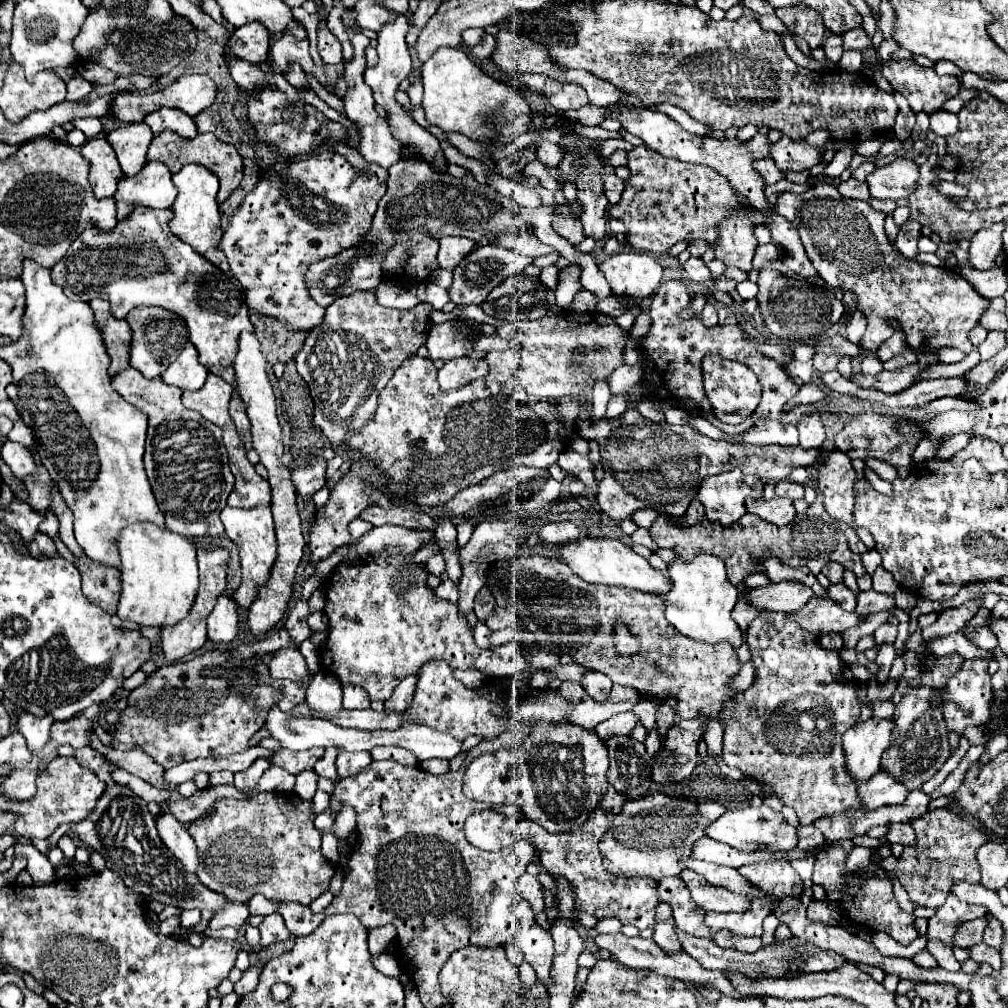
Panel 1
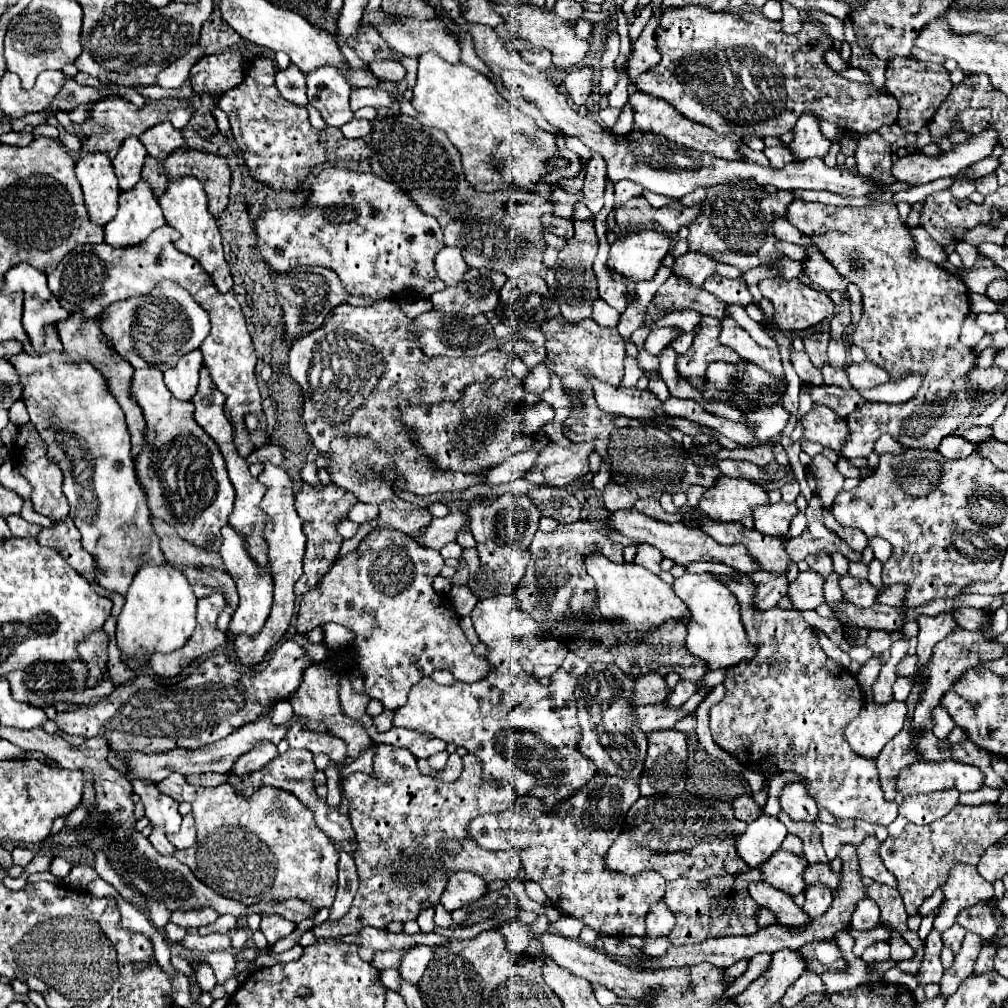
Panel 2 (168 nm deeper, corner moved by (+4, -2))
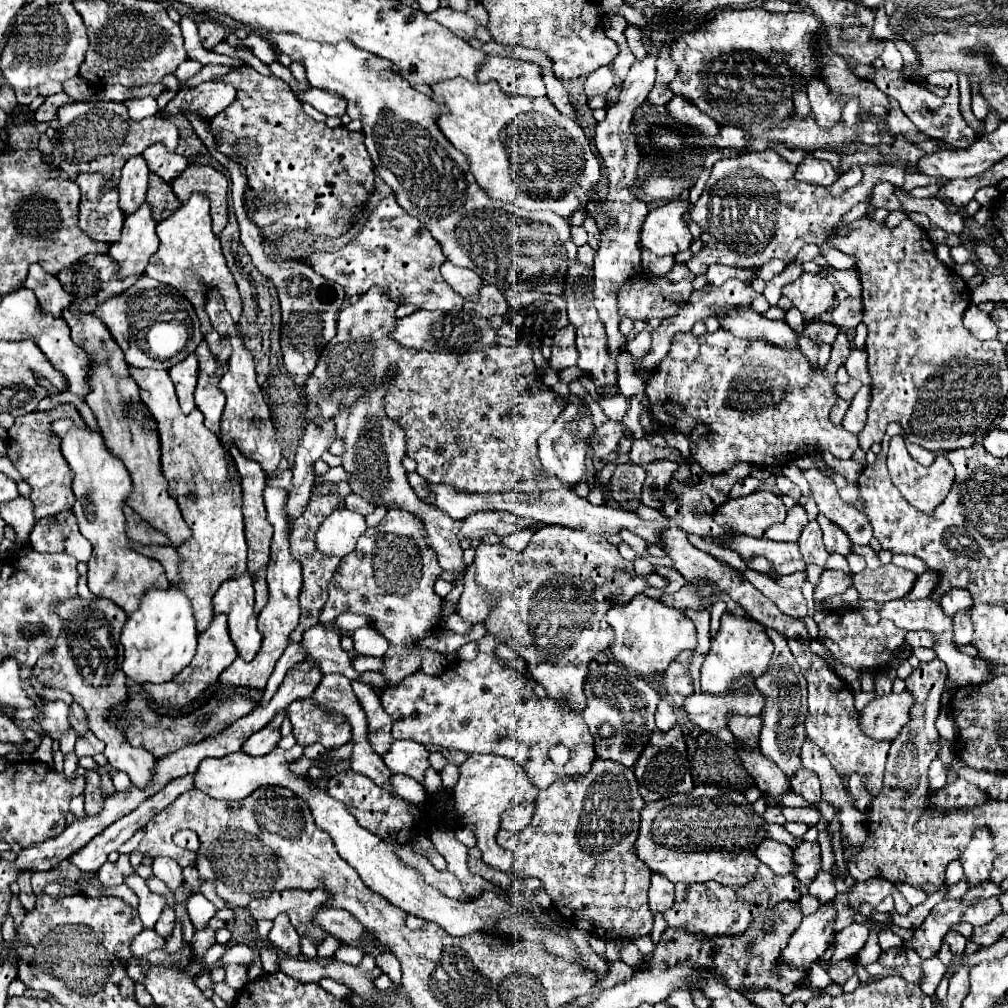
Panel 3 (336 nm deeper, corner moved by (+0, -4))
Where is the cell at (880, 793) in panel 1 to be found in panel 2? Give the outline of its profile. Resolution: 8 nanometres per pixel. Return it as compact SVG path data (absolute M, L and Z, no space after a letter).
M916 762L898 776L898 792L904 796L910 794L928 794L948 788L958 788L960 792L974 792L984 784L983 774L976 766L964 762Z

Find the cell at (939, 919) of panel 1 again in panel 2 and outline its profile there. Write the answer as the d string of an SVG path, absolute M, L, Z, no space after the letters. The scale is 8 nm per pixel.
M956 864L944 884L944 906L934 920L934 928L944 932L956 920L962 906L972 906L980 900L992 900L994 888L970 864Z

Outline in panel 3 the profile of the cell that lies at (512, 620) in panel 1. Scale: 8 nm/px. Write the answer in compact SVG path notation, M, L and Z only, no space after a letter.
M486 632L478 640L476 660L452 662L442 676L416 672L404 678L400 686L384 690L380 700L394 720L394 740L410 738L424 746L440 744L468 754L484 752L512 758L526 770L526 776L538 790L548 788L558 778L588 774L596 752L582 714L574 710L564 712L548 696L538 698L522 674L500 662L496 656L500 644L500 638Z

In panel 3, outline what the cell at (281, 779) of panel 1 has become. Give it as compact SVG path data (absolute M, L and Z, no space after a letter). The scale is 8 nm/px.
M178 830L174 834L174 842L180 848L186 848L190 852L196 852L198 850L198 838L196 838L196 832L192 832L192 830Z

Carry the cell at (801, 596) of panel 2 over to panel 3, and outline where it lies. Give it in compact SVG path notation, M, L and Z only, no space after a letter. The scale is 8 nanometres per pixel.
M824 570L820 576L820 584L814 586L814 602L824 602L836 594L842 594L850 586L852 578L840 570Z

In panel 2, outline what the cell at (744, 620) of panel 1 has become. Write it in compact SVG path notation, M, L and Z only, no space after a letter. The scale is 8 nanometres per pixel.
M760 570L752 574L752 580L758 588L758 594L755 594L754 603L759 610L768 610L778 604L782 596L788 592L788 578L784 574L776 576L766 570Z

